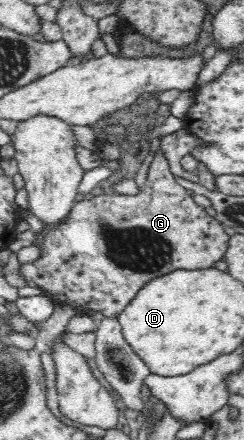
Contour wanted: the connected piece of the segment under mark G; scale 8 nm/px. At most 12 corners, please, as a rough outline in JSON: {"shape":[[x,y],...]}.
{"shape":[[160,148],[141,192],[73,203],[18,274],[118,318],[228,235]]}

